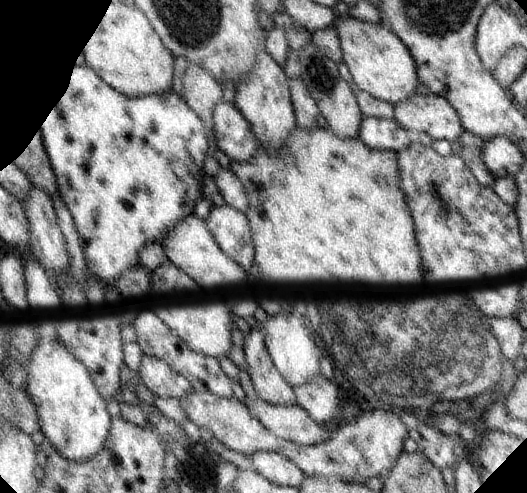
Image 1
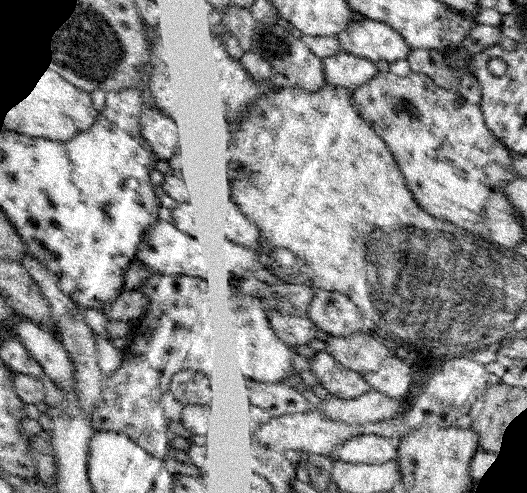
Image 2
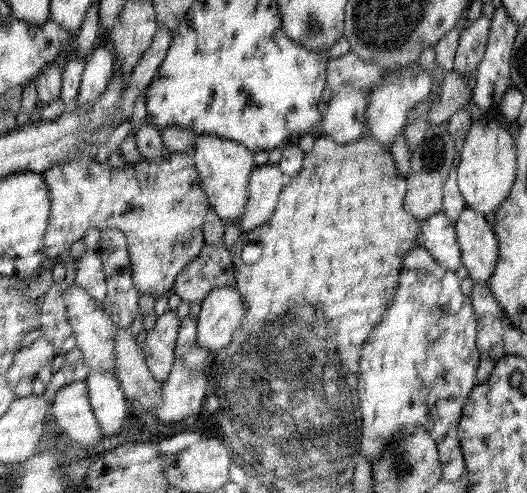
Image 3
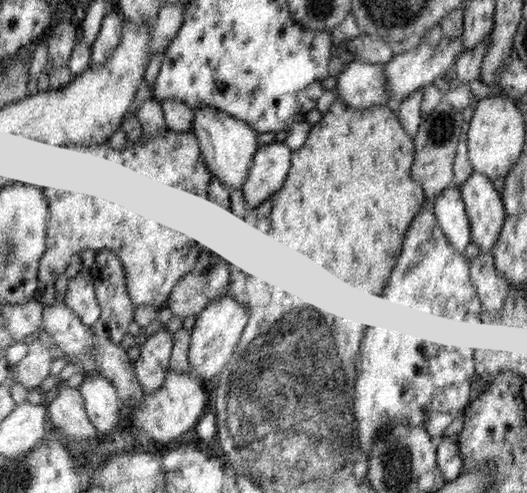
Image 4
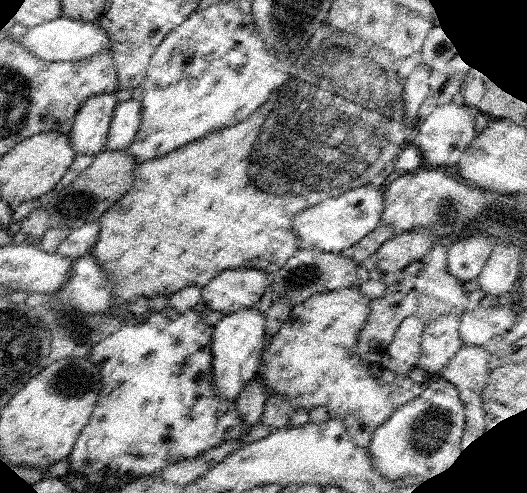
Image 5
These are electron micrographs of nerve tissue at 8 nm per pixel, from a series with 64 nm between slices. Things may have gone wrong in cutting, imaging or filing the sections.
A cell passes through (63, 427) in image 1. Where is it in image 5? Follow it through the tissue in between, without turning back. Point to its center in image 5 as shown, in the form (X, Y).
(419, 439)

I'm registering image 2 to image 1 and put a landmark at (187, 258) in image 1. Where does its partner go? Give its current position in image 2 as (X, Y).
(173, 258)

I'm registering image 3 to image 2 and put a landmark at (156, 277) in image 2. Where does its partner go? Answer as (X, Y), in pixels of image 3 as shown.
(193, 167)

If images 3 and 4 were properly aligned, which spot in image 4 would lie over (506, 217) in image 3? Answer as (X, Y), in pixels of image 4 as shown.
(515, 191)

